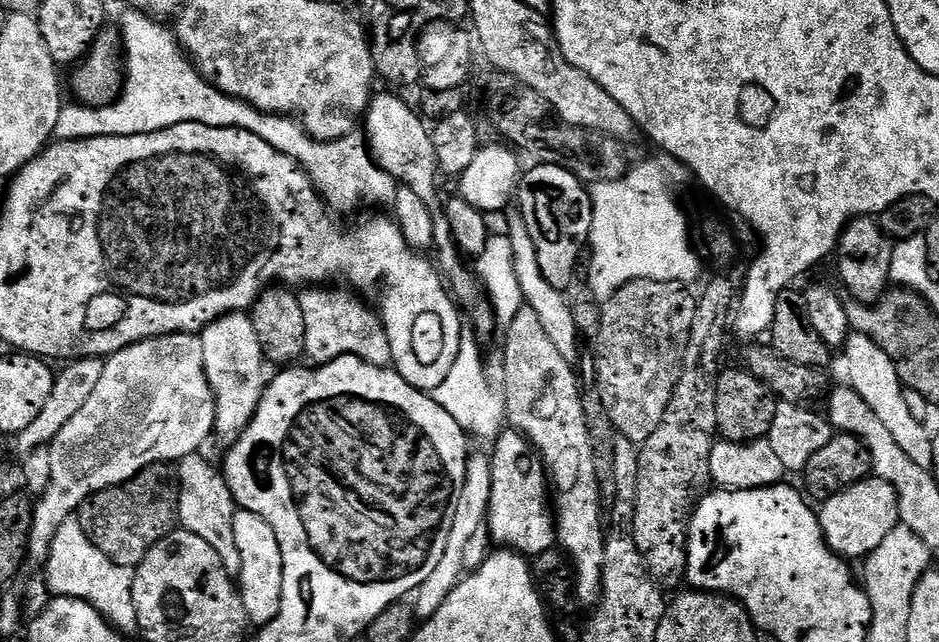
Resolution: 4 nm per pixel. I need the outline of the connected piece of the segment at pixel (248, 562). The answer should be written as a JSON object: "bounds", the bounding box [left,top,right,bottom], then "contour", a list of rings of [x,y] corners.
{"bounds":[234,510,282,626],"contour":[[[238,510],[234,514],[234,542],[238,542],[238,558],[242,558],[242,570],[238,577],[238,591],[242,606],[248,615],[249,625],[263,626],[271,623],[282,606],[282,550],[274,530],[253,512]]]}

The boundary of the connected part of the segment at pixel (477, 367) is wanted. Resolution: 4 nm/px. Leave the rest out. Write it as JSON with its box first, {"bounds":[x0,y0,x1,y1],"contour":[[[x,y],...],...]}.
{"bounds":[434,338,506,442],"contour":[[[468,338],[461,339],[458,358],[454,362],[450,374],[446,374],[446,382],[442,382],[442,386],[436,388],[434,399],[438,406],[442,406],[446,410],[446,414],[450,414],[450,418],[454,418],[454,422],[458,422],[458,426],[464,428],[465,433],[471,434],[473,437],[475,437],[474,435],[481,436],[482,439],[492,442],[506,428],[504,393],[497,385],[495,388],[494,385],[488,384],[488,376],[484,373],[484,360],[480,357],[480,348],[475,344],[477,341],[472,340],[468,340]]]}

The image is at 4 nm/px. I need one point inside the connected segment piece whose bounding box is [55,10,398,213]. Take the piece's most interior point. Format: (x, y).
(162, 89)

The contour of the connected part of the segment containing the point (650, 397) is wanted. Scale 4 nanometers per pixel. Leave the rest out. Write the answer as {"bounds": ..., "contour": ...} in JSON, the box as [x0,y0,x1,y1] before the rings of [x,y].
{"bounds":[594,280,697,446],"contour":[[[636,280],[624,284],[601,305],[594,382],[615,431],[634,446],[644,445],[664,421],[684,372],[697,301],[683,292],[650,280]]]}

